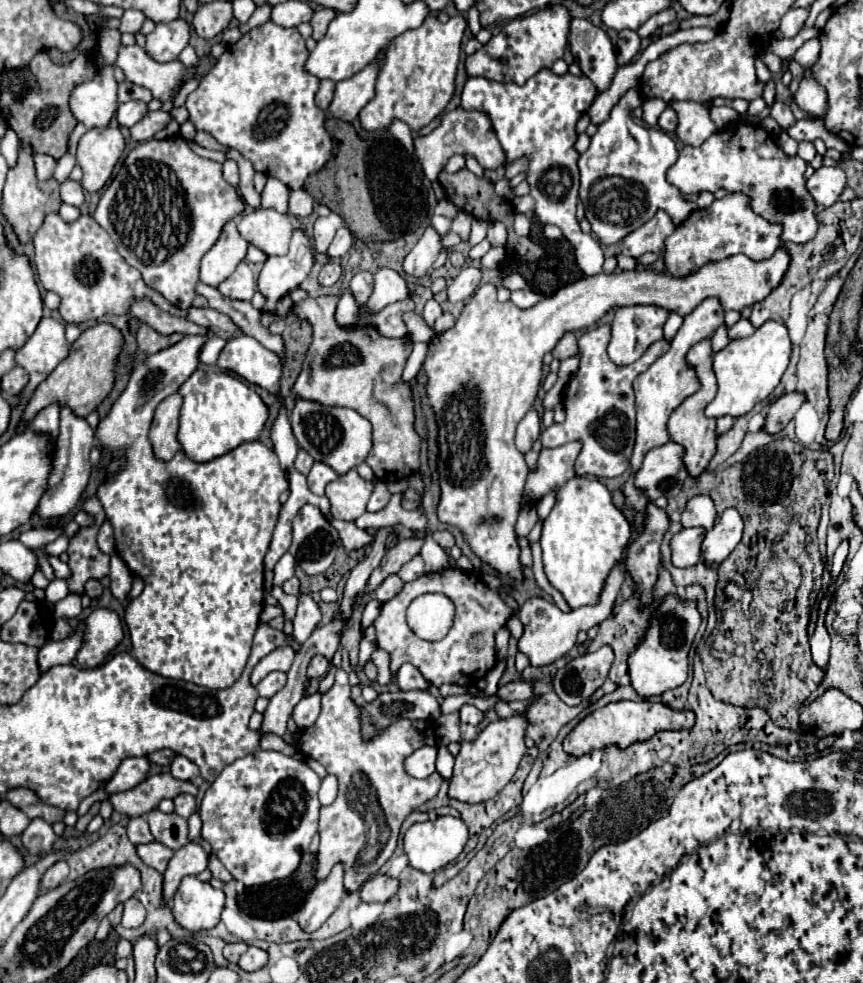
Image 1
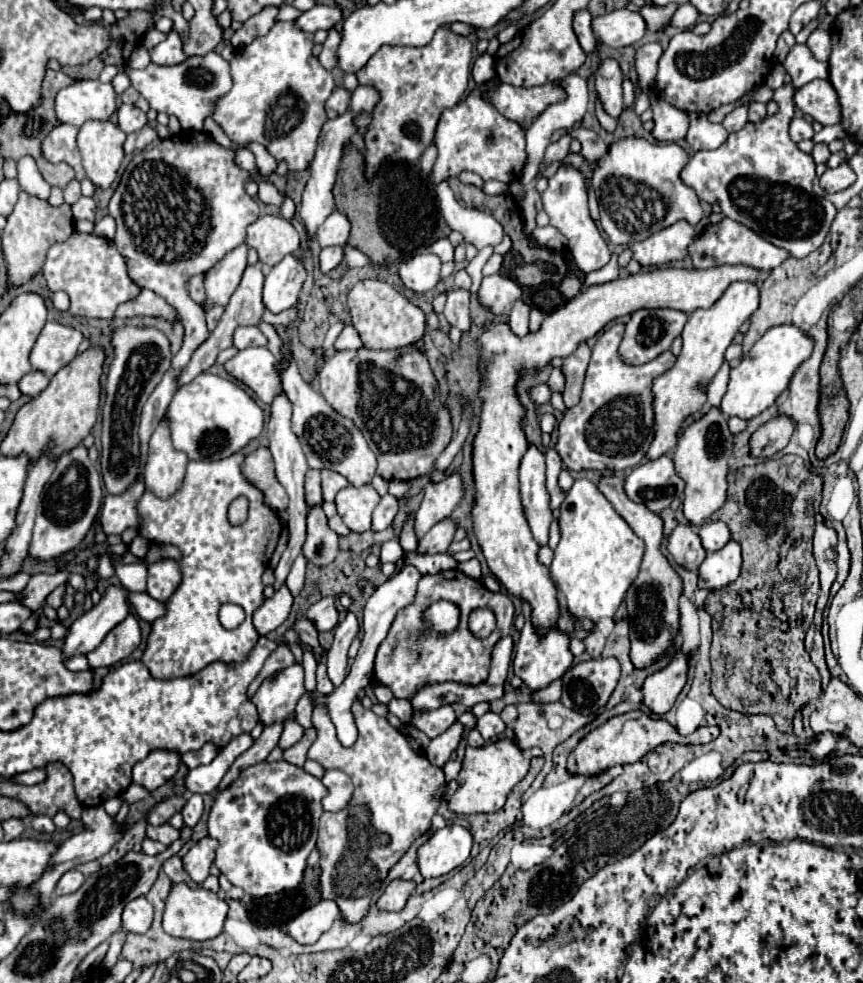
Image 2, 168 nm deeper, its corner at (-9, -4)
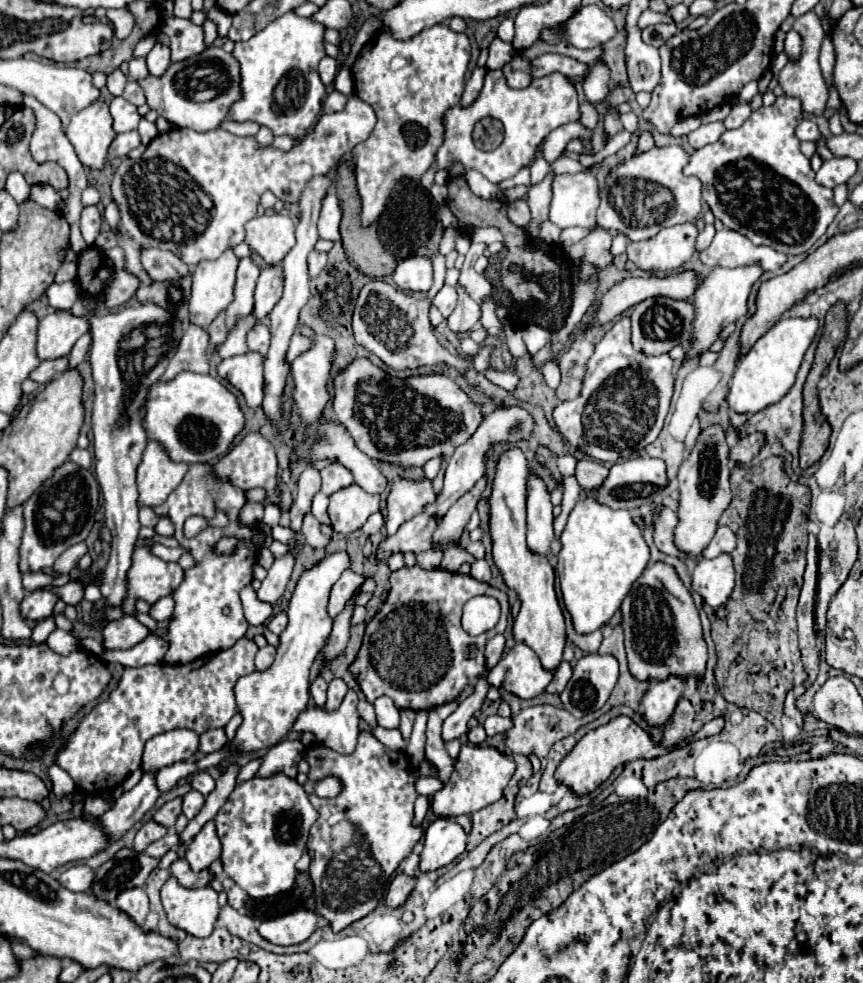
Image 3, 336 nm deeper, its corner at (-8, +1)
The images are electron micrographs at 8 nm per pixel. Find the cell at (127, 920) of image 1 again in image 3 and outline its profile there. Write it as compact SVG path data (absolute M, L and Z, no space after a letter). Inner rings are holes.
M130 888L130 890L120 892L120 896L116 896L114 904L138 924L144 924L144 918L150 910L148 908L148 896L142 888Z

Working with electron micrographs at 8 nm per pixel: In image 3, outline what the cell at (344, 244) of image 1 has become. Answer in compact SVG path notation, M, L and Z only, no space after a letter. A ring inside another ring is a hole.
M310 252L308 254L308 272L310 276L318 276L318 272L326 264L326 252Z

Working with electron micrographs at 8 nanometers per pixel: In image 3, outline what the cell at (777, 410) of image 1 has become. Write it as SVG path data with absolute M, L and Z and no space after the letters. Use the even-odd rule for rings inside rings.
M750 434L746 438L740 438L734 448L730 448L730 460L738 464L748 464L764 446L764 436L762 434Z

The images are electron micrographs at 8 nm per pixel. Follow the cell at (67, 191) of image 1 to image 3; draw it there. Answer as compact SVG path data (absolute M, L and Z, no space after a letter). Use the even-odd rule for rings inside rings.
M88 206L82 210L82 218L80 218L80 228L82 228L82 236L86 240L86 244L94 244L96 236L100 234L100 226L102 226L102 216L98 212L96 206Z

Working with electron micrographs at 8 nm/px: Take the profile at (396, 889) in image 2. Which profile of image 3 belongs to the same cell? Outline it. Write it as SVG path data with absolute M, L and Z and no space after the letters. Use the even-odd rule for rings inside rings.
M396 874L386 894L386 906L400 908L408 900L410 892L414 890L414 884L416 884L416 878L406 876L406 874Z

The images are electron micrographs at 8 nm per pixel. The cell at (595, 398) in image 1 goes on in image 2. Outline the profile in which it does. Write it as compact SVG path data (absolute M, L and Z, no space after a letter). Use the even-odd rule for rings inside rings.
M613 325L597 339L593 357L585 375L581 401L567 409L557 425L555 451L561 455L569 471L621 471L637 467L653 441L653 393L651 383L655 377L673 367L675 355L661 353L645 365L625 365L617 355L623 337L623 325Z

